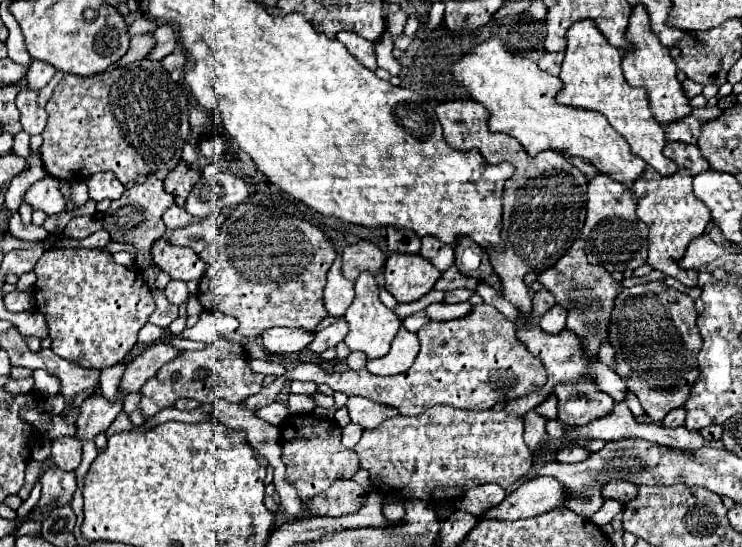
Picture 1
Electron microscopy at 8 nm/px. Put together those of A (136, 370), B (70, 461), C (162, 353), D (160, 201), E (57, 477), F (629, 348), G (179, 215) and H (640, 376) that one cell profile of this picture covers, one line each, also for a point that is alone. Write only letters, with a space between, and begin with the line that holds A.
A C
B
D
E
F H
G

